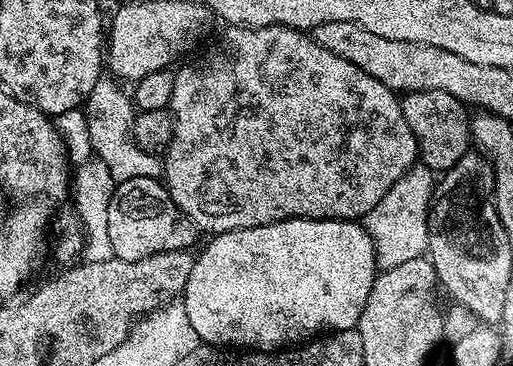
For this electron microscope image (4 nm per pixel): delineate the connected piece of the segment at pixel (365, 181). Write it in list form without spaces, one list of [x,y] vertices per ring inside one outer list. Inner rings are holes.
[[[270,25],[260,29],[227,27],[224,30],[204,53],[196,52],[174,70],[173,99],[169,112],[175,120],[175,126],[171,145],[162,158],[162,180],[173,203],[181,207],[183,214],[196,227],[200,230],[211,229],[212,234],[261,227],[274,221],[288,221],[294,217],[308,217],[314,221],[362,219],[381,202],[385,193],[401,179],[406,170],[416,163],[419,155],[419,145],[415,142],[413,131],[409,131],[409,123],[405,123],[403,107],[396,90],[385,87],[385,83],[361,71],[361,67],[349,63],[349,59],[341,59],[341,55],[325,51],[325,47],[321,47],[321,43],[317,43],[314,36],[308,35],[304,30],[290,29],[288,25]]]

